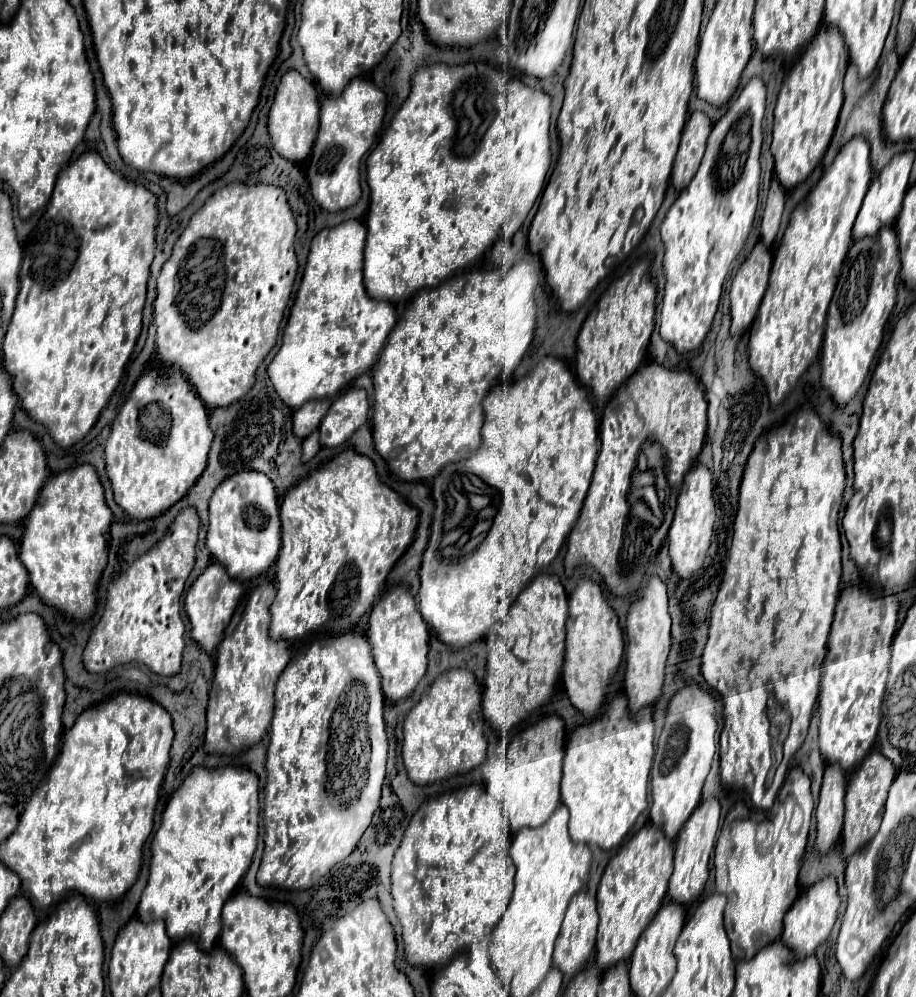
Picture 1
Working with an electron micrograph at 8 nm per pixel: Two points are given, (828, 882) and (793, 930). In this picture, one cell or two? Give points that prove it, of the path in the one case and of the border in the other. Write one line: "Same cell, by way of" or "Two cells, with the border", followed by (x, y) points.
Same cell, by way of (811, 902)

